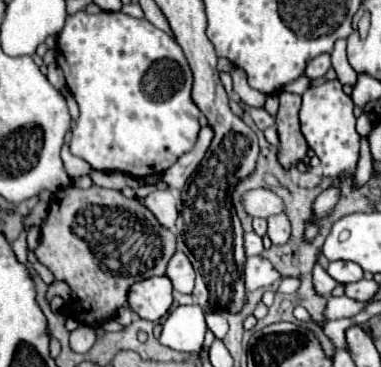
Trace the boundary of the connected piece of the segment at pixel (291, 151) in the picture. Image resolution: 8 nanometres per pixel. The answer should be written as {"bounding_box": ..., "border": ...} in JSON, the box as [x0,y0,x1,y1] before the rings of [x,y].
{"bounding_box":[277,94,307,170],"border":[[[279,94],[281,106],[277,112],[277,134],[279,134],[279,164],[285,170],[295,168],[307,154],[307,142],[299,132],[299,108],[301,96],[297,94]]]}

